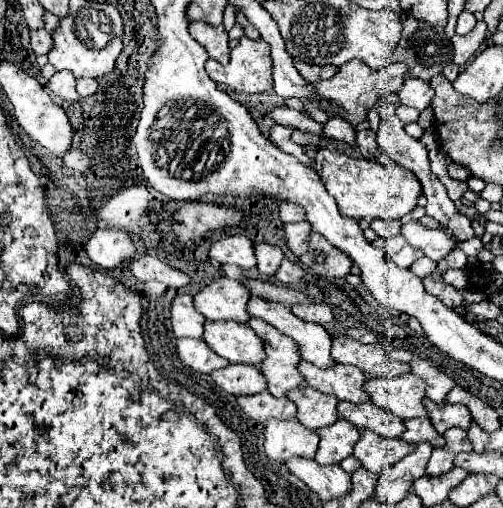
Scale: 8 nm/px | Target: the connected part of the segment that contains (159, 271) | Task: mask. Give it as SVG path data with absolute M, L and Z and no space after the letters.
M148 253L132 259L130 271L138 281L160 281L172 289L182 289L190 283L190 277L186 273L162 263L160 259L156 259Z

